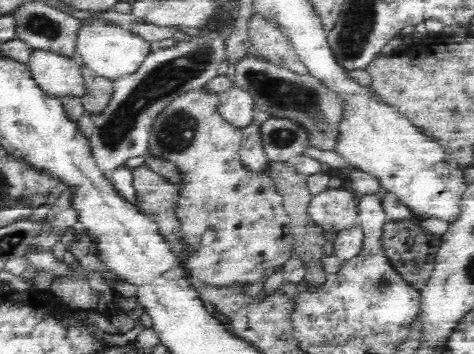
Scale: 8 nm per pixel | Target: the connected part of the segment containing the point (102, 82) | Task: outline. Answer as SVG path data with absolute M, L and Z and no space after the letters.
M85 64L80 66L84 81L84 93L81 96L83 107L92 119L97 117L111 100L112 81L95 75Z

